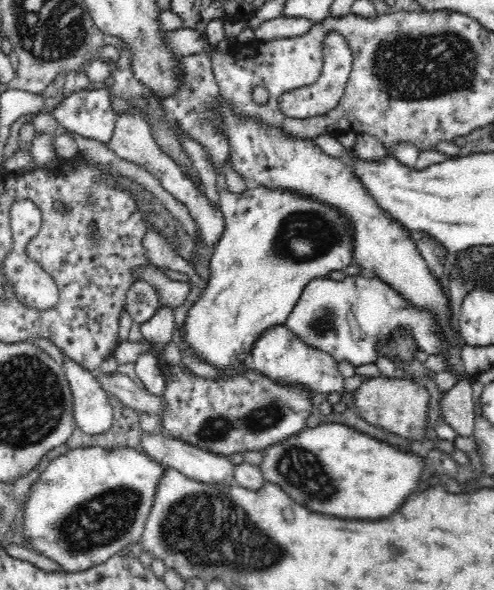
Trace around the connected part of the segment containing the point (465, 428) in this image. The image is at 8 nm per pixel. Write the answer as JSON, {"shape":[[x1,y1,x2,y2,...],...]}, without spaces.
{"shape":[[472,378,461,379,450,390,441,394,439,413,457,436,473,436,476,415,474,414]]}

